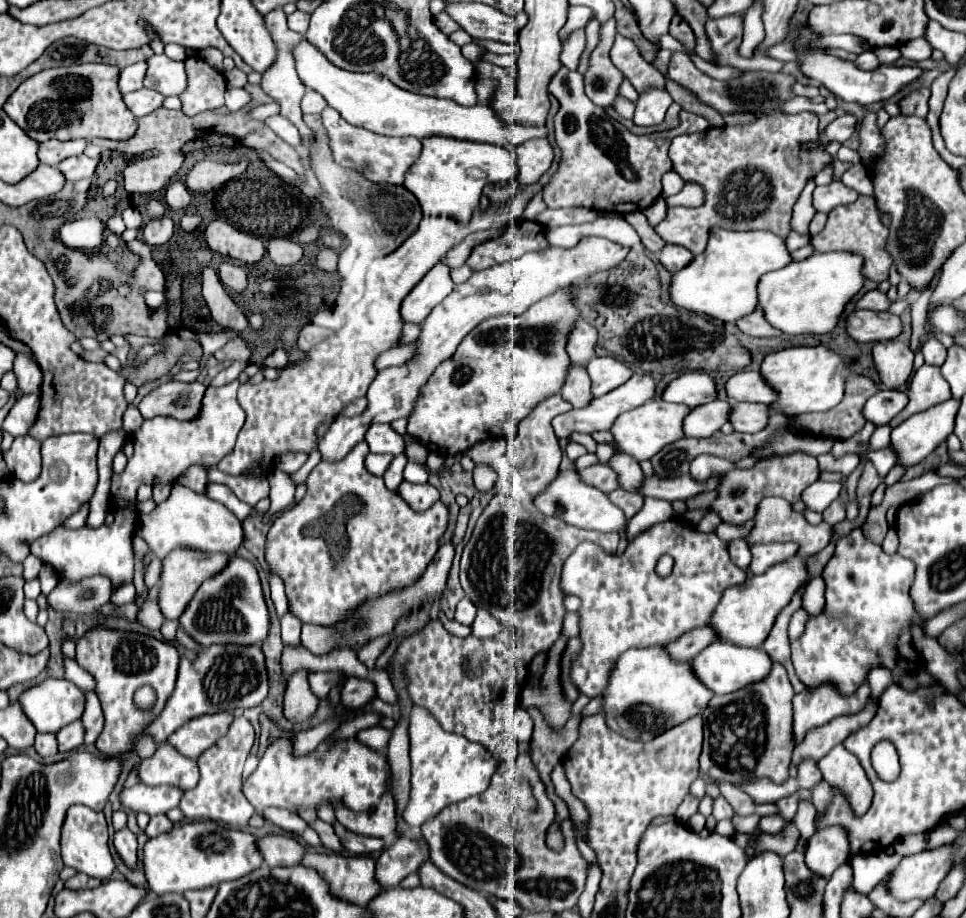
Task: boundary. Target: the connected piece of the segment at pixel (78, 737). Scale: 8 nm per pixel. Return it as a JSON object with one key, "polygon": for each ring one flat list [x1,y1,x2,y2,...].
{"polygon":[[71,722,69,726,61,728,57,732,57,740,59,740,59,752,65,754,65,752,71,752,73,748,81,746,83,744,83,738,85,738,85,728,83,728,83,722]]}

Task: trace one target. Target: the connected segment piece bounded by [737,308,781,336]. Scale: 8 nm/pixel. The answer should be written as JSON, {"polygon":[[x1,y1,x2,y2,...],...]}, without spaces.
{"polygon":[[757,308,753,314,737,320,737,326,741,332,745,332,749,336,779,336,781,334,777,328,773,328,765,320,765,314,761,312,761,308]]}

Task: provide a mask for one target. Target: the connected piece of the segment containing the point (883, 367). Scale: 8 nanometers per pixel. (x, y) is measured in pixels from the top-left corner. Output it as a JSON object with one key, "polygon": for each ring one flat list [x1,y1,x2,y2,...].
{"polygon":[[877,342,873,346,873,362,877,366,883,388,897,388,913,374,913,352,905,342]]}

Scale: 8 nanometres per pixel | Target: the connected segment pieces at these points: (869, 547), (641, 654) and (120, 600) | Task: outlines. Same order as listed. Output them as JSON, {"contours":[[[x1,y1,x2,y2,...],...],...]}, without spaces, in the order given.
{"contours":[[[855,528,837,540,835,554,825,564,821,576,825,580,823,612,819,616,811,616,809,626,805,626,805,634,791,642,795,672,807,688,833,684,843,694,851,694,867,680,873,668,901,668,905,672,915,672,919,668,919,652,913,646,911,628,913,624,923,628,925,620,909,596,915,576,913,560,899,554,885,554,879,544,873,544,863,536,861,528]],[[649,646,625,652,617,660,617,668,609,678,609,686,603,692,603,712,607,714,607,726,629,740,653,740,661,732,697,716,705,710,713,692,697,680,691,662,673,660,665,646]],[[125,584,121,588,117,588,115,596,111,598,111,602,115,602,117,606,123,606,123,604,131,604,135,600,136,590,134,584]]]}

